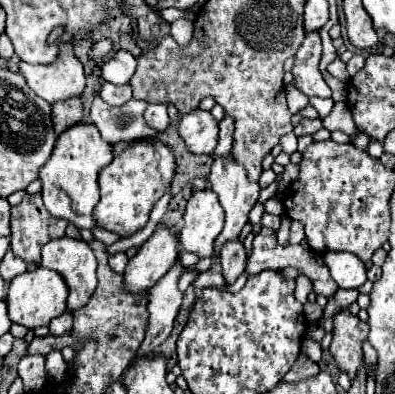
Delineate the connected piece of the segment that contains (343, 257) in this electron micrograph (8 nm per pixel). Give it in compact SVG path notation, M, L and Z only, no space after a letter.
M325 252L323 262L339 288L359 288L367 280L365 264L351 252Z

